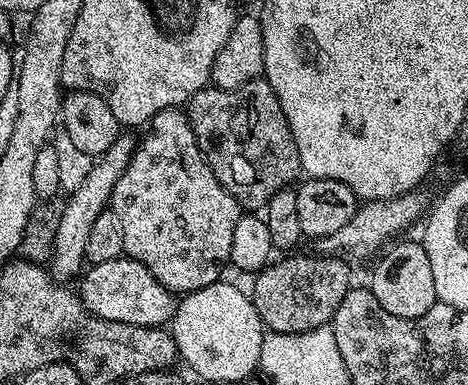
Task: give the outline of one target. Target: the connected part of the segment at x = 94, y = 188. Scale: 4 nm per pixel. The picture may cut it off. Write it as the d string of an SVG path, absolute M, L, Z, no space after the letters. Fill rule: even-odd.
M121 133L114 141L114 145L110 145L110 149L106 149L106 153L93 162L81 187L74 189L67 196L68 204L63 204L58 221L58 233L54 233L54 245L50 260L50 274L53 279L72 281L68 279L74 278L73 280L75 280L81 274L86 263L84 254L90 228L94 225L98 213L102 213L109 206L114 185L118 181L118 177L122 177L122 173L128 168L128 163L132 159L134 139L132 143L132 139L128 135L131 134Z

